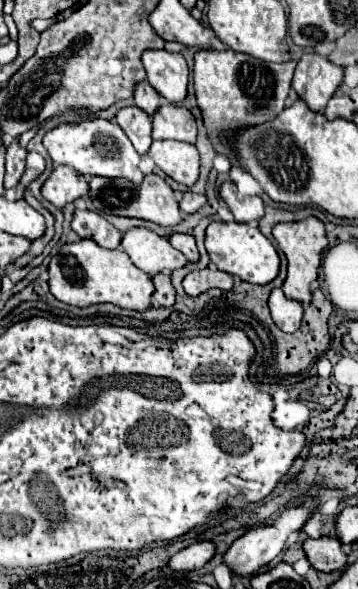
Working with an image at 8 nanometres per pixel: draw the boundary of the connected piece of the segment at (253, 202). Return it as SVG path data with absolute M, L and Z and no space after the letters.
M224 182L218 192L238 222L254 222L262 218L264 202L260 196L240 196L234 182Z

